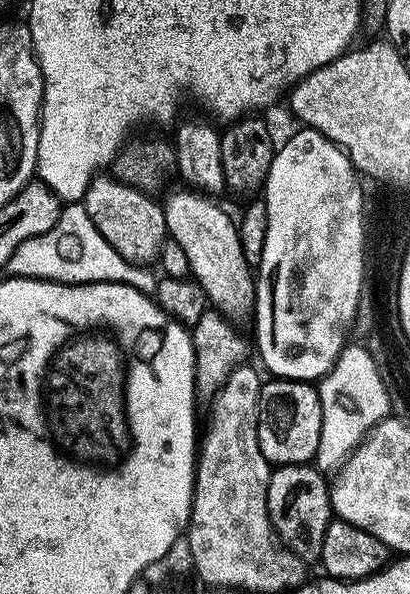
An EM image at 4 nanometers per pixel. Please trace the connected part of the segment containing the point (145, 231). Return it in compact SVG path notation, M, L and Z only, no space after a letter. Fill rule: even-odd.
M100 176L91 181L82 205L89 212L89 220L117 248L122 258L128 258L134 266L154 267L159 261L159 253L169 240L167 233L167 211L159 206L150 194L144 194L131 186L121 183L114 176Z

